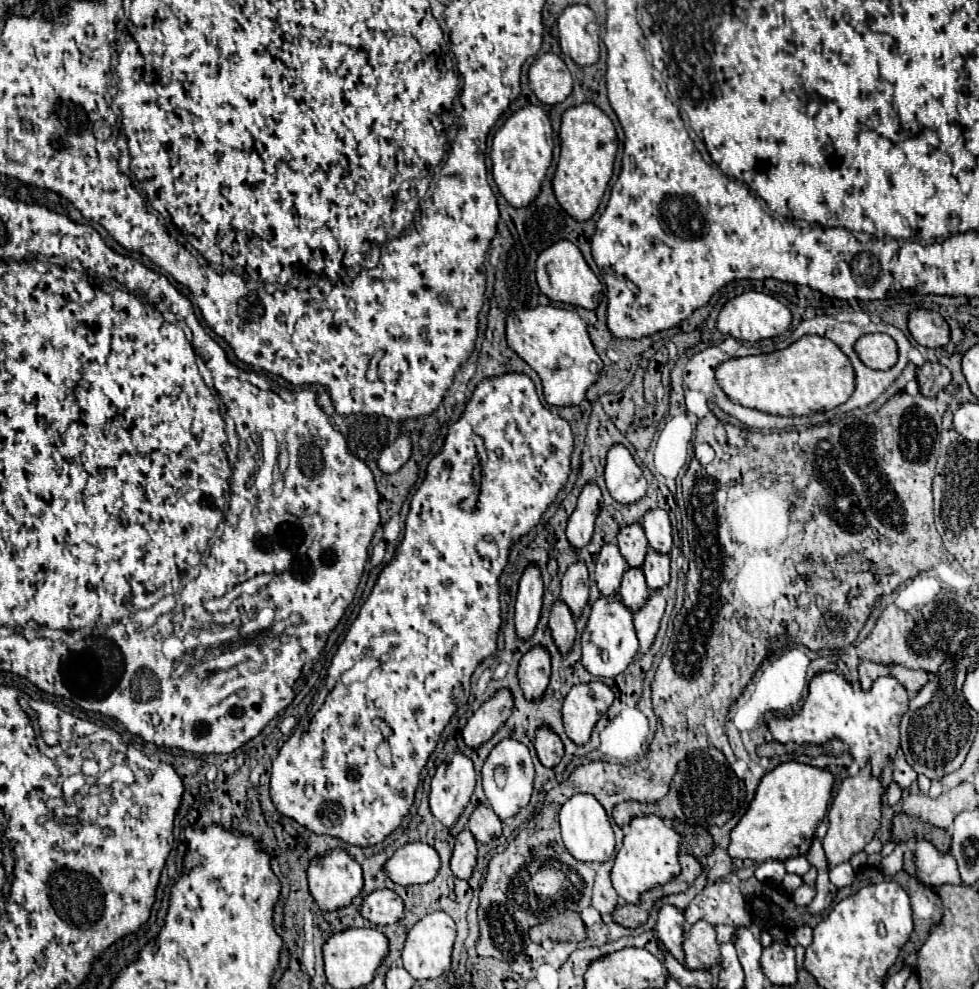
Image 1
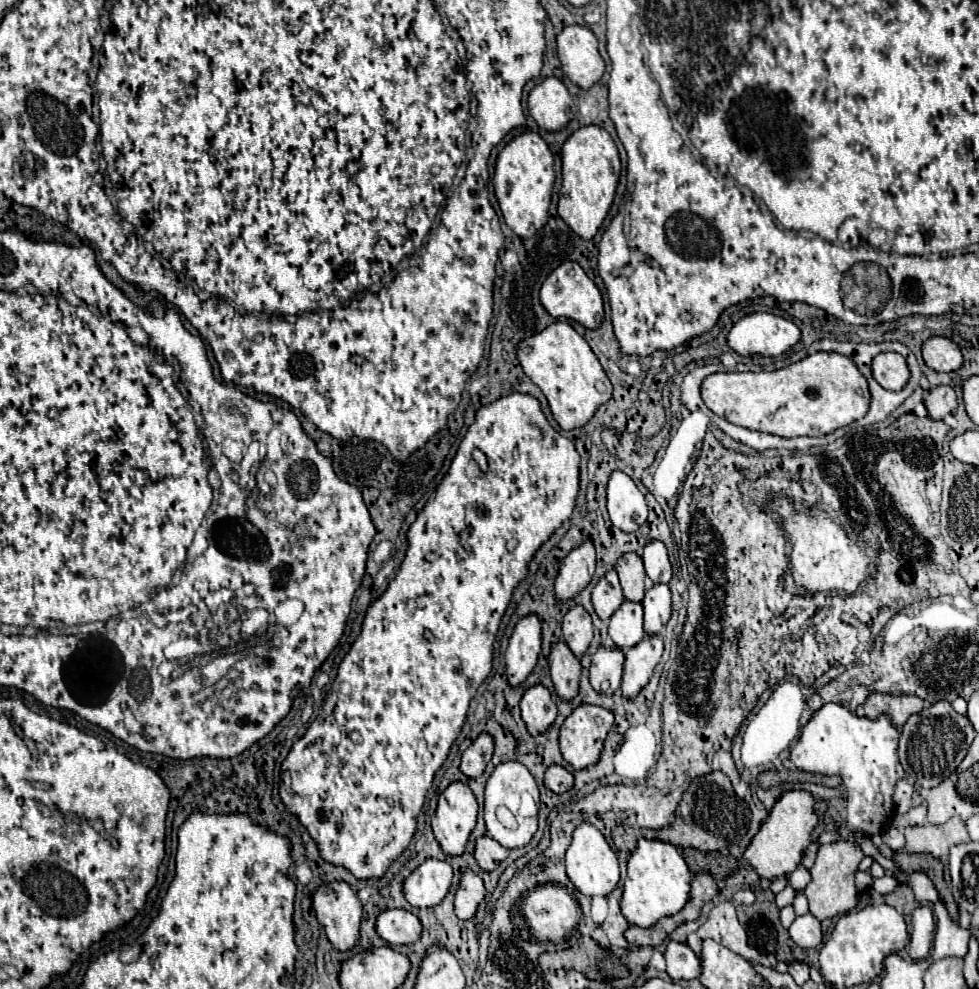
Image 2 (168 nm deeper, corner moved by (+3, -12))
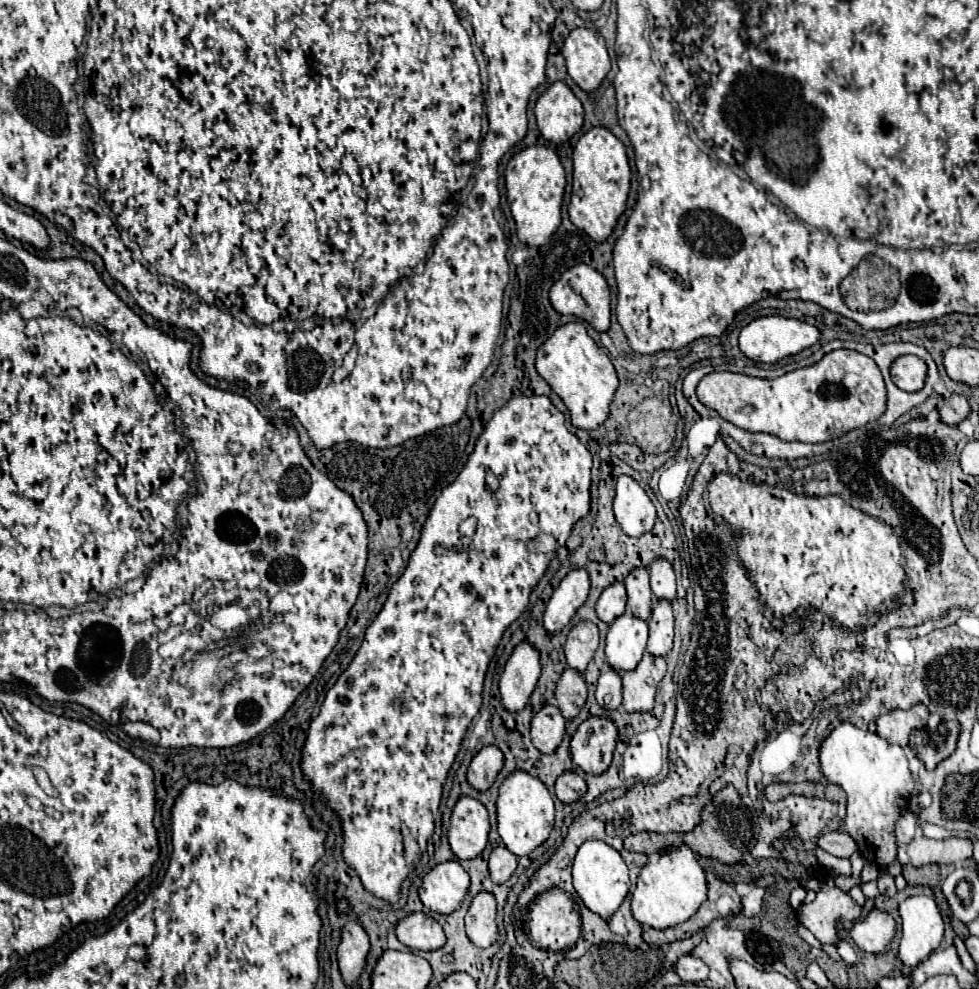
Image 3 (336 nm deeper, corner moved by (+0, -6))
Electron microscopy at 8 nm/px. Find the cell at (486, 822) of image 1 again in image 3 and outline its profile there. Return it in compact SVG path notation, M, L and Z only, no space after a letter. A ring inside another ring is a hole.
M495 847L491 857L489 857L489 873L491 873L491 881L495 885L505 883L507 879L511 879L511 875L517 869L517 857L505 847Z

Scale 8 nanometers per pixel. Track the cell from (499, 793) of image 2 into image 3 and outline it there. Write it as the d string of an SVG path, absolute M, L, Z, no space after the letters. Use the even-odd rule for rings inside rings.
M515 771L511 773L505 783L499 789L499 799L497 799L497 831L505 843L505 847L517 855L529 855L531 851L535 851L539 845L543 845L551 831L553 831L553 823L555 823L555 807L553 807L553 799L547 791L547 787L541 783L541 779L523 773L523 771Z

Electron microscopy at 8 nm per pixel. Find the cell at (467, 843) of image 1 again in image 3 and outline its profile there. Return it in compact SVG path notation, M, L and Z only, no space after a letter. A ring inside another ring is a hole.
M479 893L465 917L465 927L467 927L467 935L469 939L479 947L485 949L489 945L493 945L499 937L499 929L497 929L497 903L495 897L491 893Z

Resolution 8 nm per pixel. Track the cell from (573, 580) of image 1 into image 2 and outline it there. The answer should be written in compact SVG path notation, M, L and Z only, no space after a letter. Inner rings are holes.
M574 605L562 619L564 641L576 657L580 657L592 641L592 619L582 605Z

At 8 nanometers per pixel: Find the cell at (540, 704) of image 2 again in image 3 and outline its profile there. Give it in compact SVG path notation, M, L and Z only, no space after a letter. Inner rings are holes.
M545 705L531 719L531 741L541 753L553 753L565 737L565 719L553 705Z

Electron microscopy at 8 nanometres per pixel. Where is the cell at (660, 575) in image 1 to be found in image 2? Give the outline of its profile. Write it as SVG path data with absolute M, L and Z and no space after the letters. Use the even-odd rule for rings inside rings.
M652 585L650 589L646 589L642 605L644 605L644 631L648 635L660 633L660 629L666 625L672 613L668 585Z

